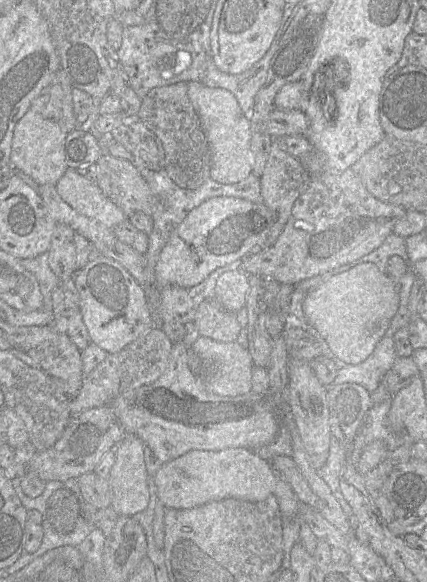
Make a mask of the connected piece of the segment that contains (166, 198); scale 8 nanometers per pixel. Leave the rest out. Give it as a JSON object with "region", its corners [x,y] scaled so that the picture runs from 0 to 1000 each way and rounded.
{"region":[[[342,237],[326,244],[307,263],[311,282],[326,292],[328,299],[365,337],[365,357],[356,368],[363,387],[349,402],[349,421],[340,436],[344,495],[368,493],[363,490],[361,460],[370,448],[372,436],[393,414],[405,393],[438,373],[447,361],[499,338],[548,338],[588,347],[614,347],[609,302],[600,302],[593,296],[574,308],[546,316],[518,316],[487,304],[464,323],[443,326],[422,323],[398,308],[391,296],[379,287],[375,261],[358,237]]]}

